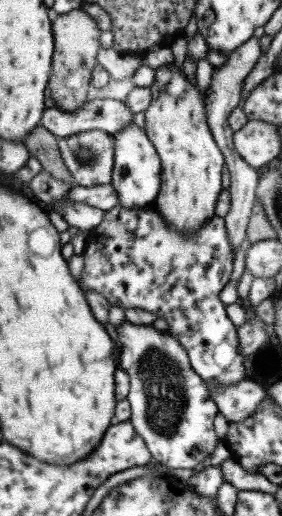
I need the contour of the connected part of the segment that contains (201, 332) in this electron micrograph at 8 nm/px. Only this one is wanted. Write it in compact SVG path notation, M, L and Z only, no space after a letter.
M115 205L113 208L106 210L103 213L103 219L99 225L93 227L92 229L86 230L86 246L82 251L81 258L83 260L83 269L81 275L79 275L79 281L77 284L79 288L85 293L85 290L93 290L97 294L101 294L105 300L111 306L117 306L117 308L141 308L149 314L155 314L161 320L165 320L167 324L166 334L171 335L171 338L175 339L183 350L185 350L188 356L189 366L195 371L195 374L201 377L201 380L207 383L219 383L219 385L231 385L241 381L245 378L244 368L243 368L243 356L239 354L239 344L237 330L235 325L227 318L225 314L225 304L219 299L219 291L227 284L229 281L229 276L231 276L232 265L234 264L234 254L231 251L231 243L227 239L227 230L224 227L223 217L218 217L213 215L213 217L207 219L203 225L199 225L199 229L195 229L195 232L191 233L177 233L175 229L171 229L163 218L159 216L156 210L152 206L145 207L135 207L135 209L121 207L121 205Z

